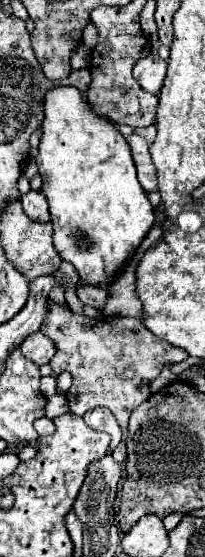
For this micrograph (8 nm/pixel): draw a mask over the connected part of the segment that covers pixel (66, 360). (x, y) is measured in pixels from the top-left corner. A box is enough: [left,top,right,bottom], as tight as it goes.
[39,301,189,463]

